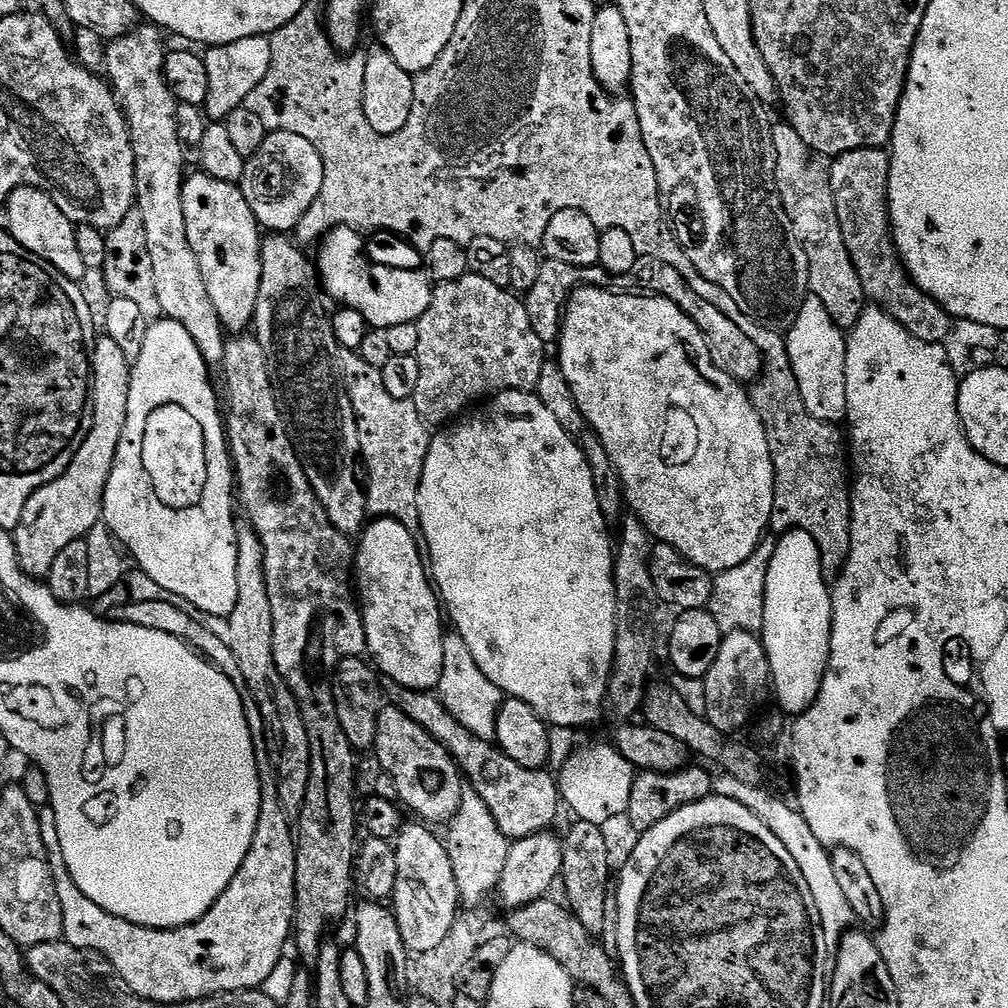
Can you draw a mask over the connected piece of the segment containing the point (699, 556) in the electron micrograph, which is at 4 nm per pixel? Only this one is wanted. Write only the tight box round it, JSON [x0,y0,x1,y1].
[558,287,774,574]

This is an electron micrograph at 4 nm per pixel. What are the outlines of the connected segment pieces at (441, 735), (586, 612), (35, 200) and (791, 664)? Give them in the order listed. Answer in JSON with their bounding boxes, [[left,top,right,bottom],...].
[[380,679,562,839],[416,392,616,729],[4,186,86,280],[762,528,832,714]]

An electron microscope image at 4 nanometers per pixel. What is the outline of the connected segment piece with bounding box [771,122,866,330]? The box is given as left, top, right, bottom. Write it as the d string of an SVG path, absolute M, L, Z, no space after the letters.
M787 122L771 127L771 138L775 148L775 180L782 208L790 222L792 235L806 252L809 262L808 290L826 306L830 318L836 325L851 330L864 313L866 297L864 287L854 270L854 262L843 242L831 188L831 163L825 156L806 146L798 132Z

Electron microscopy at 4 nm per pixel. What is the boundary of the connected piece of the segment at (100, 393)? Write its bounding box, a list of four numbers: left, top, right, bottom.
[14,336,131,578]

